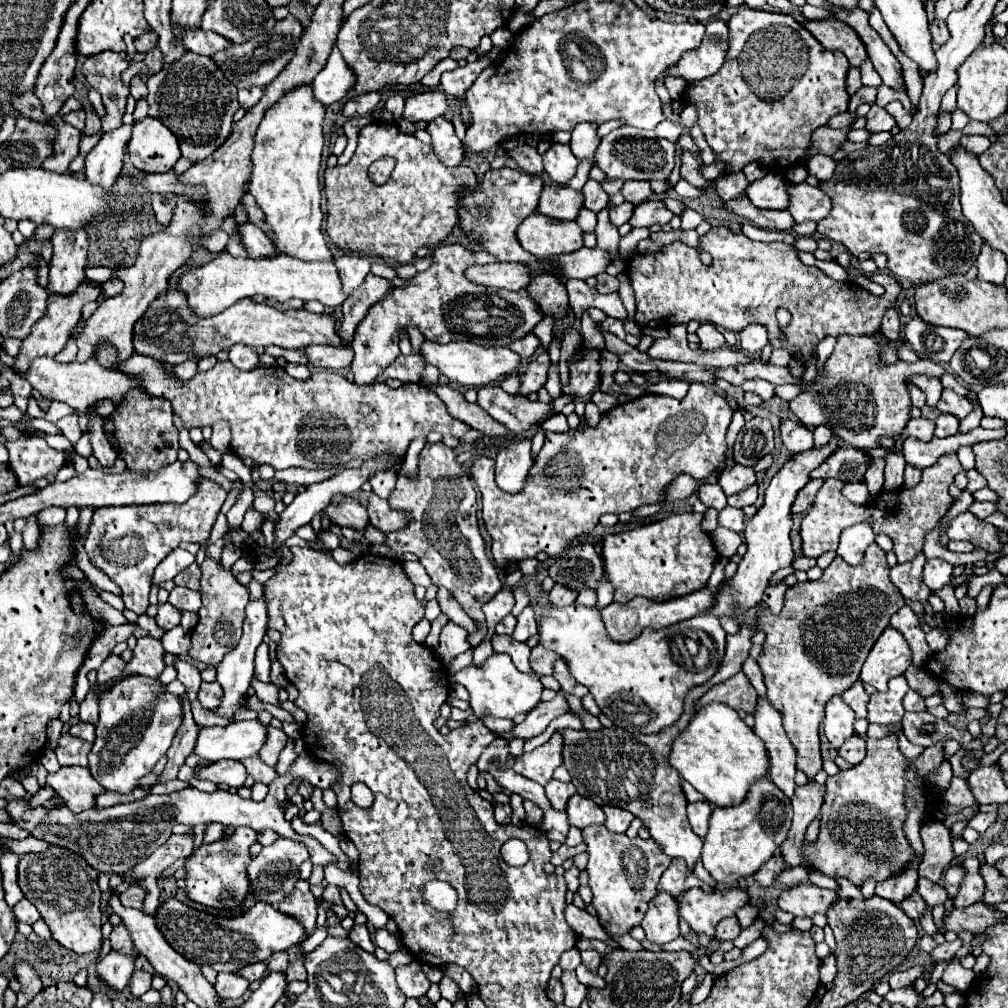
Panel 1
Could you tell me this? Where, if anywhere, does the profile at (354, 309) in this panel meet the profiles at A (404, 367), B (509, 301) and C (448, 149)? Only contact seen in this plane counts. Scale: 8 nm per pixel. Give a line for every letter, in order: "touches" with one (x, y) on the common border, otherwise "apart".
A: apart
B: touches (369, 310)
C: apart

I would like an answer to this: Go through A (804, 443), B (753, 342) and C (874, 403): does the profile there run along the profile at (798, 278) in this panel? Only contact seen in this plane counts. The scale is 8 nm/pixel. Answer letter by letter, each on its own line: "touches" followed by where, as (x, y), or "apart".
A: apart
B: touches (759, 325)
C: touches (859, 335)

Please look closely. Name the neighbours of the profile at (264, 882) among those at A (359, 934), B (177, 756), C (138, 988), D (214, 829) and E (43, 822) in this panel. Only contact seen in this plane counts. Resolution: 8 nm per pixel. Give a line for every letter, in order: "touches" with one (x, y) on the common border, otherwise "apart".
A: apart
B: apart
C: apart
D: apart
E: touches (297, 842)

